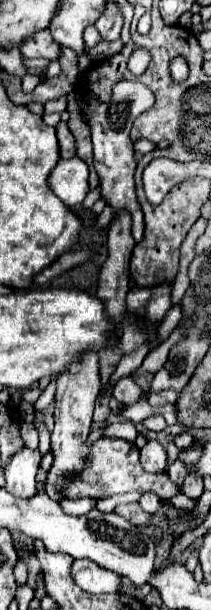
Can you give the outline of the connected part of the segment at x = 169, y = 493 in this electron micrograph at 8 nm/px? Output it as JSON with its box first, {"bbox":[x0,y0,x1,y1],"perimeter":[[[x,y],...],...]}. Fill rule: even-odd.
{"bbox":[67,438,179,500],"perimeter":[[[101,438],[91,446],[91,458],[87,464],[87,470],[79,478],[67,484],[67,498],[77,500],[77,498],[105,498],[111,494],[123,494],[127,492],[155,492],[161,500],[171,500],[179,488],[169,480],[167,474],[147,474],[141,464],[139,464],[139,448],[127,440],[119,438]]]}

